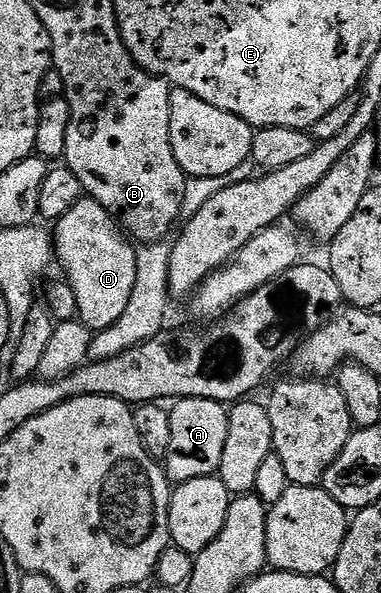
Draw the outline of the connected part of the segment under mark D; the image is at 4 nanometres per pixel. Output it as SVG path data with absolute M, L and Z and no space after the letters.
M79 205L55 222L53 230L53 248L57 264L66 273L65 280L74 291L77 318L93 332L110 327L111 323L126 311L134 282L137 278L137 248L125 235L106 210L97 205Z

